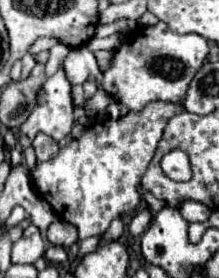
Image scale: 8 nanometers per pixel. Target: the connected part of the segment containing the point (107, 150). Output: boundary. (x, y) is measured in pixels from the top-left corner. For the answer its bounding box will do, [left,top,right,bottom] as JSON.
[31,100,185,240]

